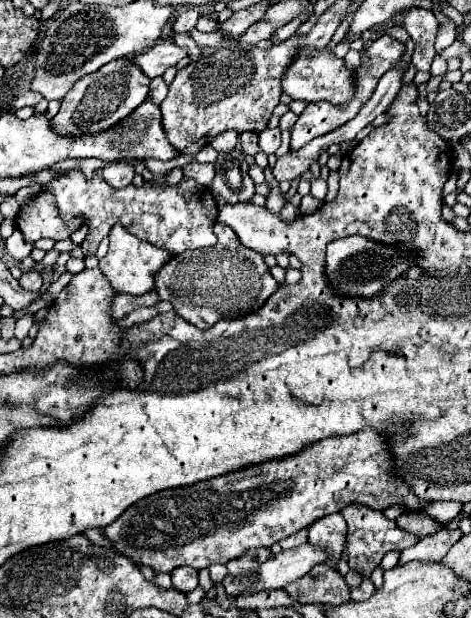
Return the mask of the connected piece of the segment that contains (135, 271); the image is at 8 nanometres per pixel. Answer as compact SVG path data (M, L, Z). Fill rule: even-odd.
M114 225L110 231L110 251L106 257L100 259L100 269L118 293L142 295L154 289L154 275L164 267L166 259L170 259L170 253L166 253L164 249L158 249L156 245L138 239L122 225Z

